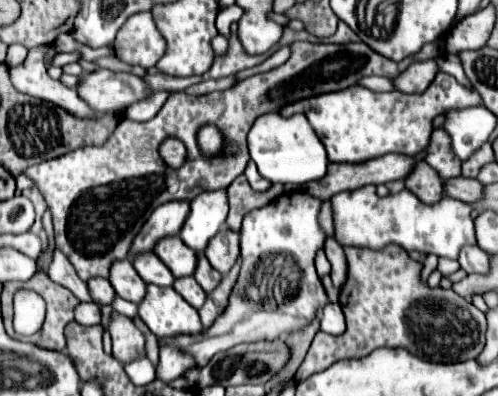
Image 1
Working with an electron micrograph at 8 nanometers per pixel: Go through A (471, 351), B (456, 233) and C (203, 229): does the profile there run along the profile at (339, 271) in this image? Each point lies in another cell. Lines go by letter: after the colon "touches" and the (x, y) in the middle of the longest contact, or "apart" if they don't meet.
A: touches (346, 266)
B: touches (337, 242)
C: apart

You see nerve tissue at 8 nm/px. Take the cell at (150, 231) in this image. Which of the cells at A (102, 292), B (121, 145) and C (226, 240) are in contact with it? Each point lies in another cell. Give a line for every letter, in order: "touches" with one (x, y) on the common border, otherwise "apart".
A: apart
B: touches (149, 216)
C: apart

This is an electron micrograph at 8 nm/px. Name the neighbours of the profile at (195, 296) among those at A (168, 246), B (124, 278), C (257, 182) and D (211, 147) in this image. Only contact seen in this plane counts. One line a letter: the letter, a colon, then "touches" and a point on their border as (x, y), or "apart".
A: touches (183, 275)
B: apart
C: apart
D: apart

